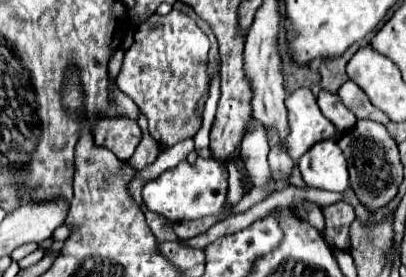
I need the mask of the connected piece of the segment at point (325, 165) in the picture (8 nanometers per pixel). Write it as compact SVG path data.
M333 139L315 143L301 159L299 169L309 187L345 191L349 187L347 161Z

